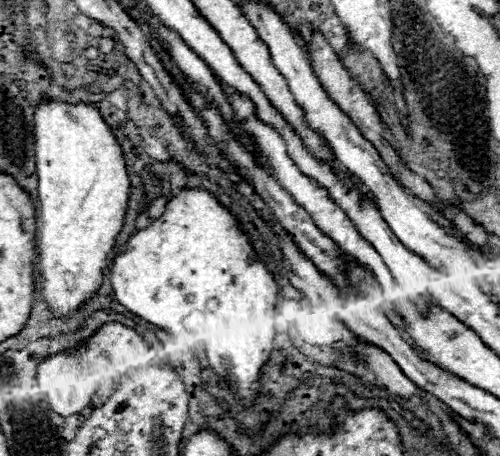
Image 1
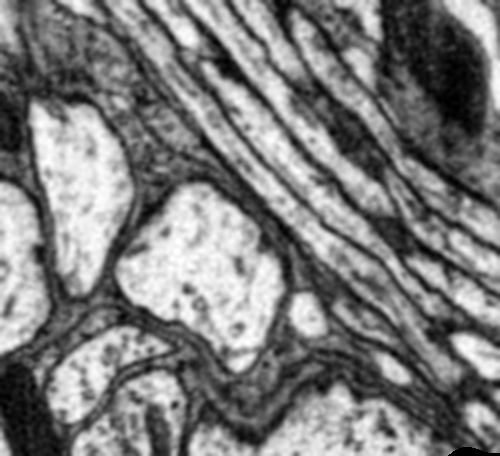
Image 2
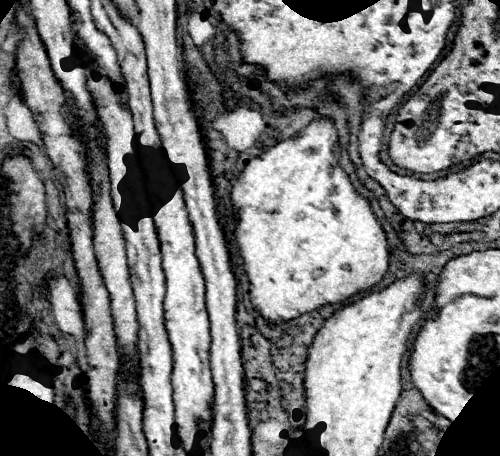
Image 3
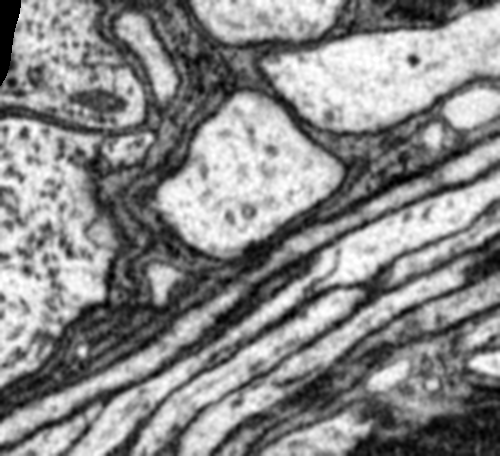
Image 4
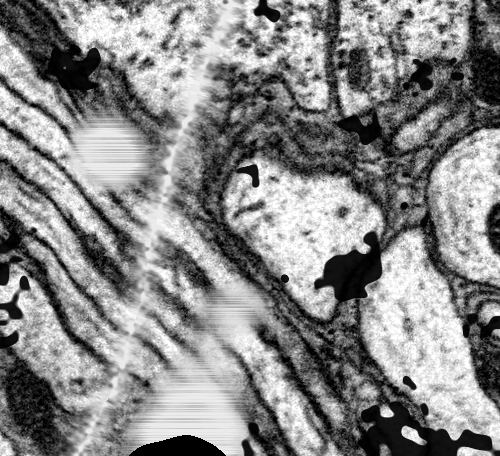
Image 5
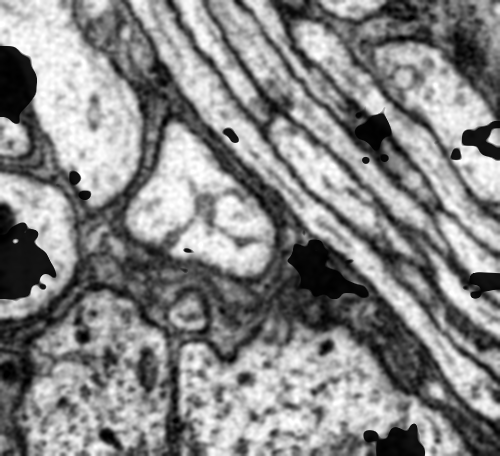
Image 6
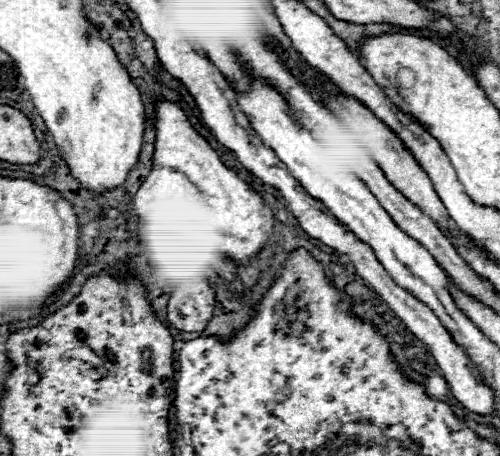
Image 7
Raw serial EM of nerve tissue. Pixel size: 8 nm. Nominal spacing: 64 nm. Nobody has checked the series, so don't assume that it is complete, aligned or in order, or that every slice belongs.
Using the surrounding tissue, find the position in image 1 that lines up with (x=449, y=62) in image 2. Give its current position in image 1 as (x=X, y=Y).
(x=453, y=73)

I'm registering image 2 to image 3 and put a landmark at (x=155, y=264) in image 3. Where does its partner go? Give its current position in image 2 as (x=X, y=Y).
(x=309, y=147)

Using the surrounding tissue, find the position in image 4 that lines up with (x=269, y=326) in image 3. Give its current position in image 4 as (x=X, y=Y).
(x=335, y=175)

